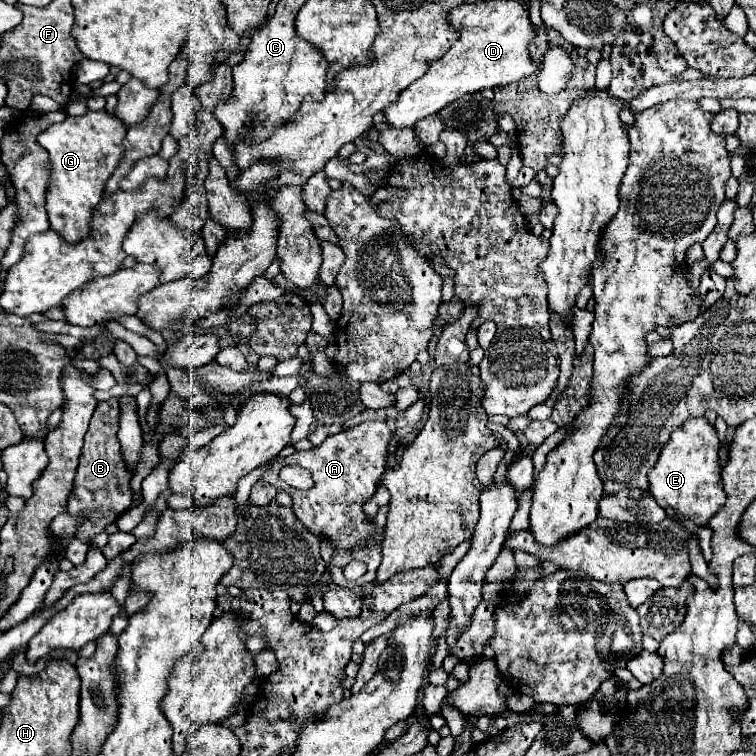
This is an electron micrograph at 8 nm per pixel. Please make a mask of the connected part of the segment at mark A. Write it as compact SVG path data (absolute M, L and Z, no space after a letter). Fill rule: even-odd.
M364 421L338 435L326 437L324 443L312 447L310 451L296 451L286 459L274 461L262 475L266 483L284 489L292 495L294 501L292 511L310 533L314 533L318 539L326 537L332 541L334 555L326 571L330 575L330 583L336 587L354 589L370 583L376 577L376 569L380 565L380 543L384 541L384 529L368 521L368 517L362 511L362 505L366 499L370 499L376 493L382 481L382 475L386 471L386 455L388 455L390 439L392 439L392 431L386 425L386 421ZM294 463L312 473L316 483L314 489L300 491L280 481L278 477L280 469L284 465L294 465ZM352 559L360 559L368 565L366 575L362 575L356 581L348 581L342 575L342 567Z

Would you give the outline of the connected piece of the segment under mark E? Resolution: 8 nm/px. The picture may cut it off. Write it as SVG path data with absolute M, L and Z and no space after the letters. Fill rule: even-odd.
M704 417L688 419L670 435L670 441L664 445L656 467L650 471L650 493L662 509L668 507L668 511L674 513L668 517L674 521L692 521L704 527L708 525L712 513L716 515L720 505L724 505L726 493L722 489L718 449L720 441L716 429Z

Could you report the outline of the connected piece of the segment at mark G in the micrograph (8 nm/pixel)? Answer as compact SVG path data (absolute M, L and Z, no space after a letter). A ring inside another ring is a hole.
M86 111L84 115L78 115L78 117L66 115L66 121L54 123L38 135L38 145L48 151L48 163L50 163L50 181L48 181L48 199L46 199L50 225L68 243L78 243L88 235L86 223L90 227L94 209L100 203L102 193L106 189L106 181L124 155L124 147L122 147L124 135L126 135L126 125L118 117L106 111Z

